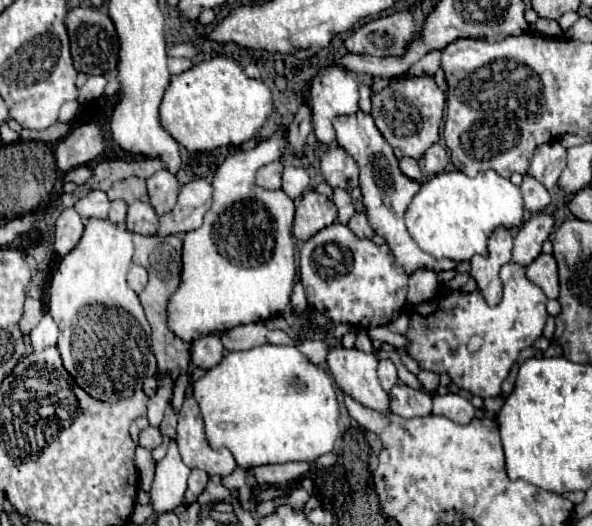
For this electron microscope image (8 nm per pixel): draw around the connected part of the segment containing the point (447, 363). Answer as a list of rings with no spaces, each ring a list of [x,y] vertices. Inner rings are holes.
[[[513,262],[505,264],[501,268],[501,282],[503,298],[495,308],[489,308],[481,292],[475,290],[469,294],[447,292],[410,310],[411,324],[407,332],[409,354],[423,370],[431,370],[435,374],[447,372],[459,388],[481,398],[501,394],[501,384],[519,352],[543,334],[547,320],[547,298],[541,288],[527,280],[523,266]],[[475,338],[481,340],[481,346],[469,348]]]

